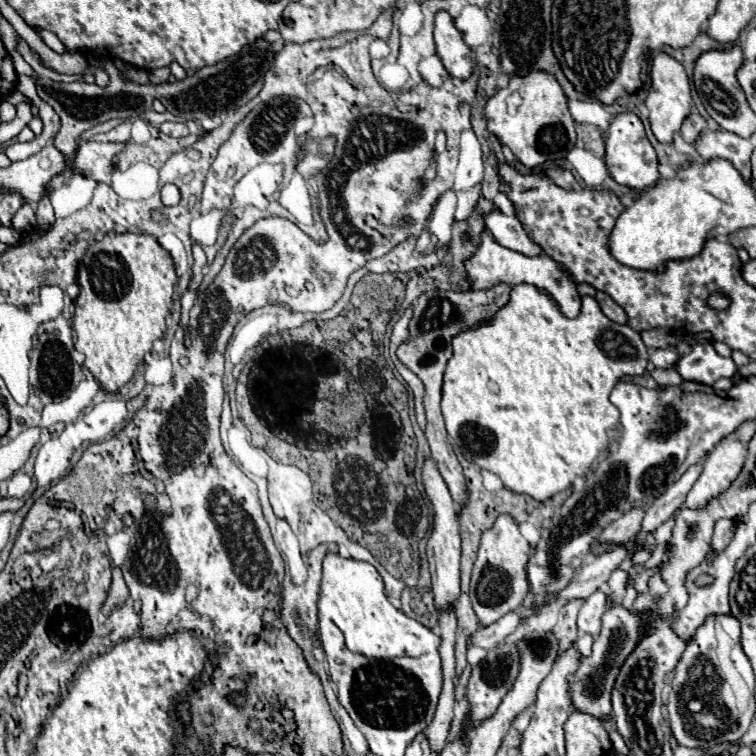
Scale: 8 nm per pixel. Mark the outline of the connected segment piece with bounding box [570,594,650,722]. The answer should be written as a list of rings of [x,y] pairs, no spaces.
[[[608,594],[608,604],[602,616],[602,632],[594,640],[592,654],[580,660],[578,670],[570,678],[570,698],[572,698],[572,706],[578,712],[596,716],[602,722],[612,718],[610,694],[612,694],[612,684],[616,682],[616,676],[620,672],[620,664],[624,664],[624,660],[634,652],[636,644],[640,644],[640,640],[648,632],[650,632],[650,622],[646,618],[646,612],[636,612],[624,608],[622,604],[614,604],[612,596]]]

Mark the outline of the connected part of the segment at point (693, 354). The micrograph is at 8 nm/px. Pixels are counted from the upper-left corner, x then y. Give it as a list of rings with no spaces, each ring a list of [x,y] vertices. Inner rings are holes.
[[[706,342],[694,344],[692,350],[678,360],[676,370],[684,380],[712,386],[720,378],[732,378],[736,372],[736,364],[732,358],[720,356],[714,346]]]

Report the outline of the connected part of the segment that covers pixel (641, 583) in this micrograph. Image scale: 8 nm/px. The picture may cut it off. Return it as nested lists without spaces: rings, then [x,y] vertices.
[[[666,562],[654,566],[654,568],[646,568],[644,564],[632,564],[632,568],[628,570],[628,586],[634,586],[638,594],[648,592],[648,580],[650,580],[650,576],[658,574],[664,568],[664,564]]]

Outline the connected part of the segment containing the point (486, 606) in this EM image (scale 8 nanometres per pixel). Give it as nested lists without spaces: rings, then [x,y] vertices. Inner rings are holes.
[[[508,514],[498,516],[496,524],[490,530],[486,530],[480,540],[478,558],[472,570],[470,600],[480,624],[490,626],[524,602],[526,594],[530,592],[526,576],[528,560],[530,560],[530,546],[520,534],[518,524]]]

